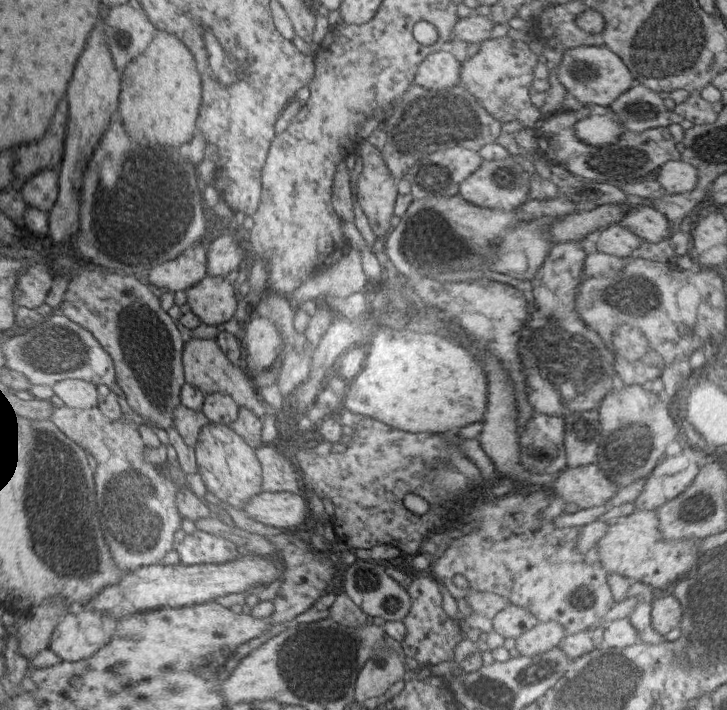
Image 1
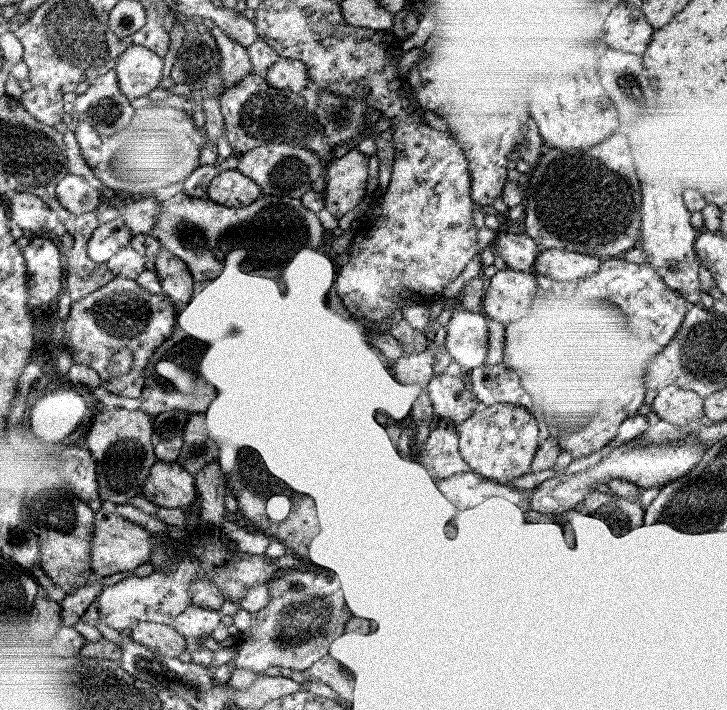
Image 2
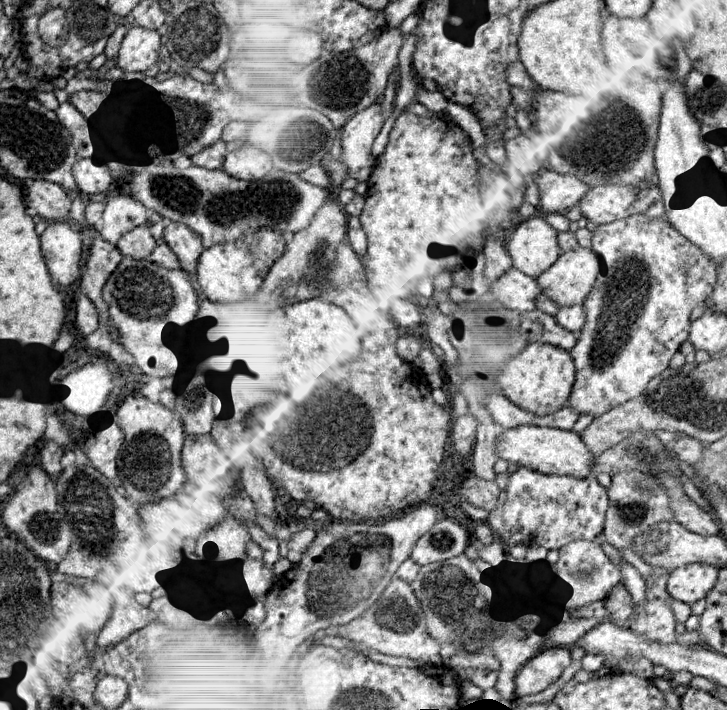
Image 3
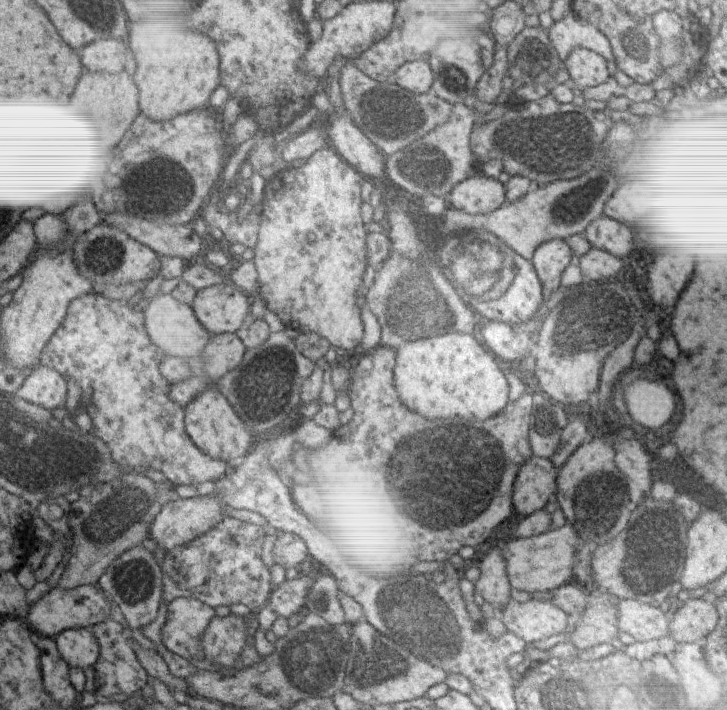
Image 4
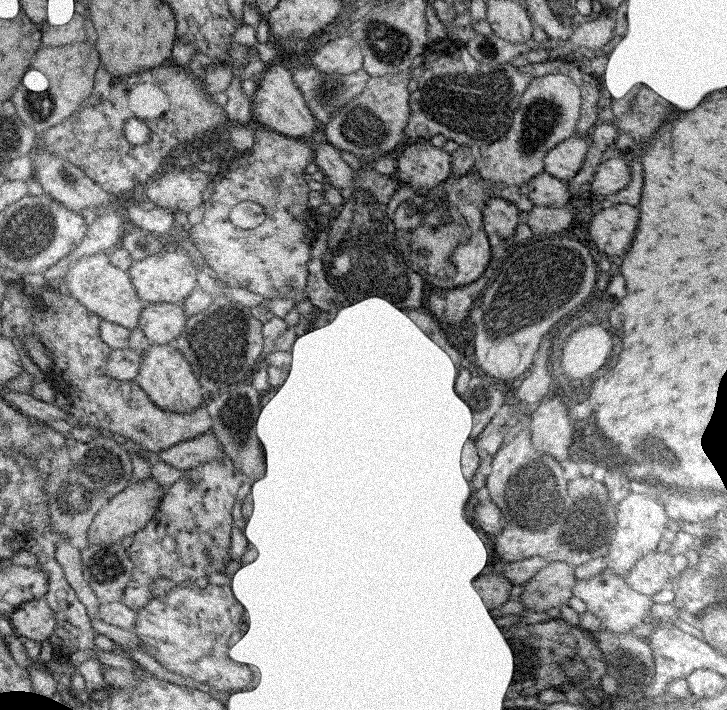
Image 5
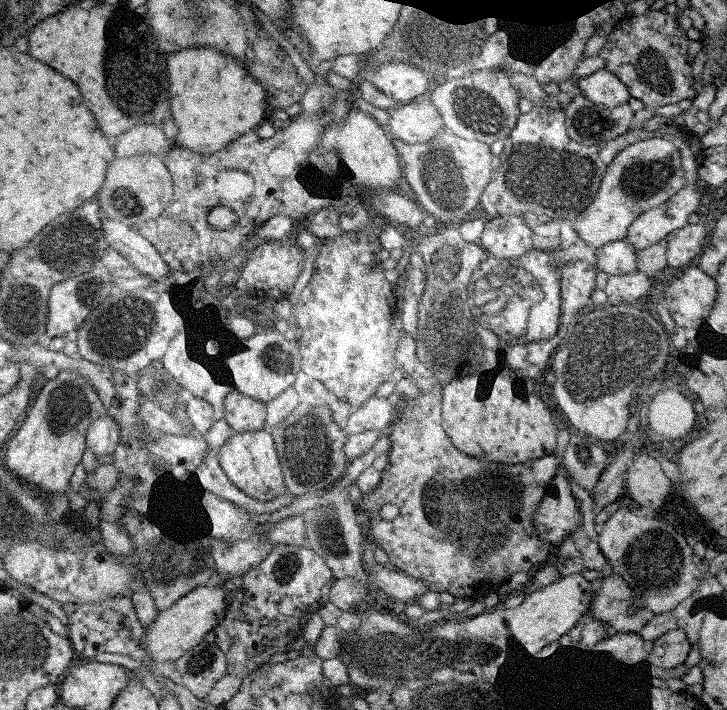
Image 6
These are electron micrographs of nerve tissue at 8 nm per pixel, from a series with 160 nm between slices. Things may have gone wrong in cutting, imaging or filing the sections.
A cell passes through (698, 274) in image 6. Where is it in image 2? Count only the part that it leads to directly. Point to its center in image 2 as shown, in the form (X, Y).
(45, 268)

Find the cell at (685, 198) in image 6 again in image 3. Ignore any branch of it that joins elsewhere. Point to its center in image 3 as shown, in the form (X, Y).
(92, 177)

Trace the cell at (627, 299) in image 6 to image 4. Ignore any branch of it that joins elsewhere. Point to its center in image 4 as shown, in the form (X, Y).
(596, 265)

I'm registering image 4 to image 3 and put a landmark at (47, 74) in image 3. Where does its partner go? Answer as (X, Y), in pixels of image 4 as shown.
(682, 92)

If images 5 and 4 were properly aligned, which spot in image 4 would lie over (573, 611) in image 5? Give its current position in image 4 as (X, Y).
(626, 649)

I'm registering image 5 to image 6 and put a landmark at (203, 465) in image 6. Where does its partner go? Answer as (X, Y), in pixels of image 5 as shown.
(118, 379)

